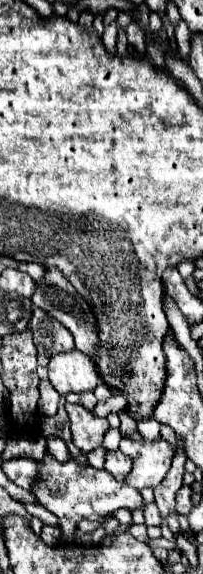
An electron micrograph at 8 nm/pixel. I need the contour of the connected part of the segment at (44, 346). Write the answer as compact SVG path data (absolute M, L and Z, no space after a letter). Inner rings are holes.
M41 310L33 312L29 330L33 332L37 352L47 358L53 358L61 352L71 352L75 348L71 332L65 326L61 326L61 322L55 322L55 318L43 314Z

